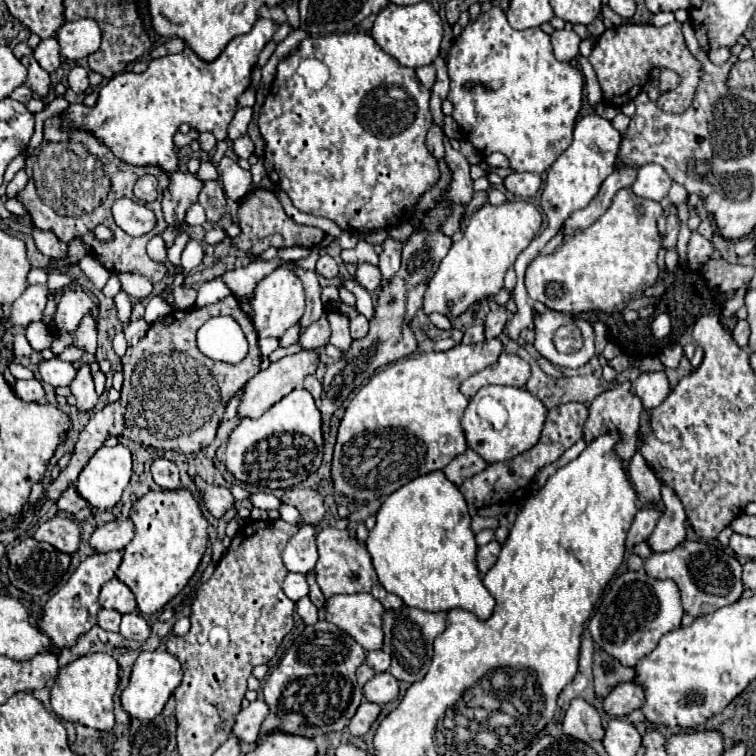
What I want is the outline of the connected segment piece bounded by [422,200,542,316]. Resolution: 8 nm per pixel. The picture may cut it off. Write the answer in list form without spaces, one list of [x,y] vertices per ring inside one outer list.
[[[524,200],[504,202],[500,206],[484,204],[466,222],[462,240],[452,244],[436,274],[432,276],[426,296],[424,312],[440,312],[444,316],[460,316],[466,308],[486,296],[496,294],[502,288],[504,274],[514,266],[516,256],[528,248],[542,226],[540,210]]]

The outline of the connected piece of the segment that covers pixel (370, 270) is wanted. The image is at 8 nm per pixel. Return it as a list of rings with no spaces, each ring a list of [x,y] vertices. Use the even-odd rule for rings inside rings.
[[[362,264],[358,266],[358,272],[356,272],[356,280],[368,290],[368,292],[374,292],[378,286],[380,286],[380,270],[372,264]]]

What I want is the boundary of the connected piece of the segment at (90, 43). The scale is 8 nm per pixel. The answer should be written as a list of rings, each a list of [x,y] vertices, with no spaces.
[[[92,18],[66,22],[56,38],[60,42],[60,54],[66,60],[86,58],[100,48],[100,28]]]

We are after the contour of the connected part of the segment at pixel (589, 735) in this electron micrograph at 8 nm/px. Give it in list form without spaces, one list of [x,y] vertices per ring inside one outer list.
[[[574,698],[570,702],[562,720],[562,730],[564,734],[582,742],[590,742],[594,738],[602,740],[604,736],[598,710],[592,704],[588,704],[584,698]]]

